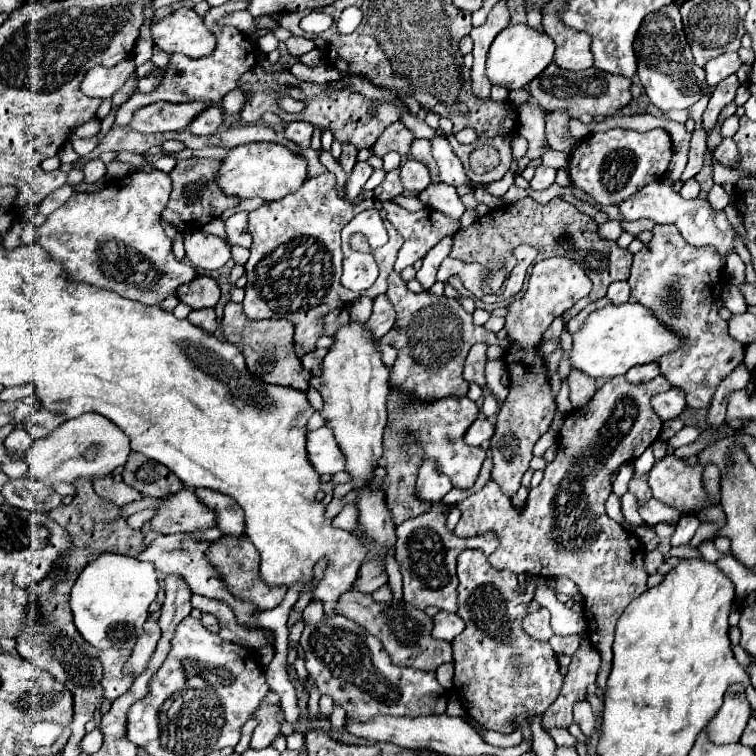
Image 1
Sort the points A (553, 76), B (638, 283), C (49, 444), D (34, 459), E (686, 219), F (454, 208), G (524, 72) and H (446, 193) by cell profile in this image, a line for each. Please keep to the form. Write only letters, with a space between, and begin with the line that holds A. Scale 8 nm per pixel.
A
B
C D
E
F H
G

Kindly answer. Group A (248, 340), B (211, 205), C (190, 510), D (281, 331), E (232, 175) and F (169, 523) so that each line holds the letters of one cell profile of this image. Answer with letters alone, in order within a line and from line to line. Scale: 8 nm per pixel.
A D
B
C F
E

